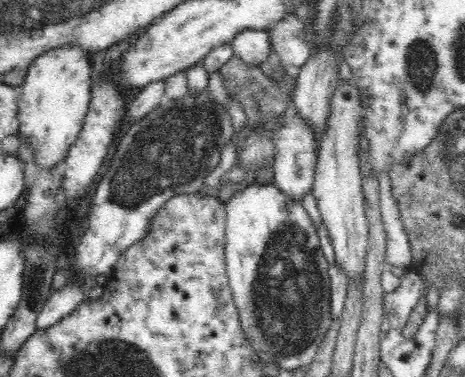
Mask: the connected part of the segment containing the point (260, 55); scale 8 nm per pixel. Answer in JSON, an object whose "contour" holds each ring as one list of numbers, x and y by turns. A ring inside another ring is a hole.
{"contour":[[244,28,231,43,233,54,251,67,259,66,271,53,268,30]]}

